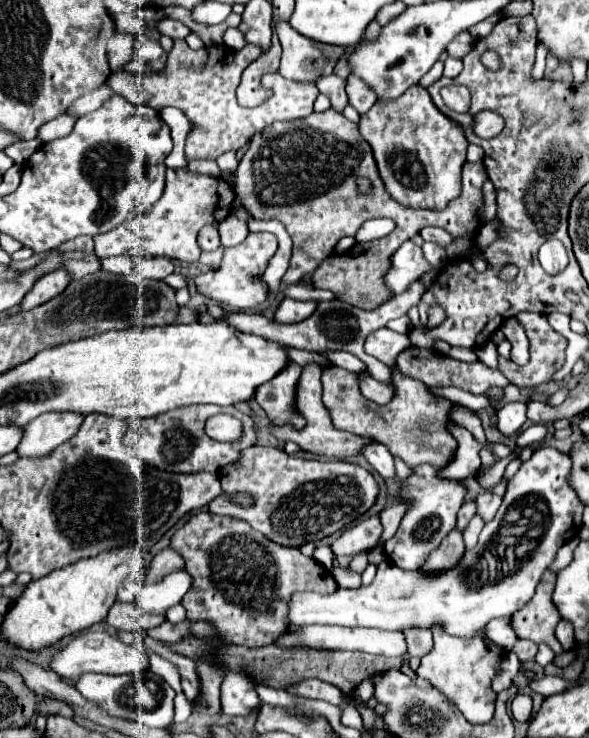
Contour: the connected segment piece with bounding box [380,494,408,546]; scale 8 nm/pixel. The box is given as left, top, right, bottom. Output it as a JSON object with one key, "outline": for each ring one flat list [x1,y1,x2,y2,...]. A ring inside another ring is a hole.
{"outline":[[390,494,388,506,386,506,386,508,382,510,382,514,380,514,380,520,382,520,382,526,384,526,384,534,382,534,380,546,382,546,384,540,388,540,388,538,398,530,402,518,404,518,404,514,406,514,406,510,408,510,408,504,402,502,402,500,398,500,394,494]]}

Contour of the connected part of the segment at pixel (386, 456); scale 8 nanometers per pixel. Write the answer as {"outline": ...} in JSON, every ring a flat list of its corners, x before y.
{"outline":[[372,442,364,450,364,458,372,464,372,468,382,476,382,478,396,478,396,468,394,468,394,456,382,446,380,442]]}

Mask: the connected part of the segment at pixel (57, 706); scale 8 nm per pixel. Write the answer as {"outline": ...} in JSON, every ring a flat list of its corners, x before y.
{"outline":[[44,697,43,700,40,703,39,707,39,713,44,715,49,714,60,714,62,716,65,716,67,718,73,718,74,717,74,711,70,706,67,704,50,699,48,697]]}

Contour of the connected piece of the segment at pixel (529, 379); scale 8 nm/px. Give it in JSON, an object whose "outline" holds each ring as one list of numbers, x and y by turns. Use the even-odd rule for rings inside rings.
{"outline":[[520,312,518,320,522,322,522,326,528,330,528,340,530,340,530,360,524,366,514,364,508,358,502,358,498,354,498,370,508,378,510,384,518,386,518,388,534,388,538,384,544,384,556,370,562,368,564,364,564,350,566,350,566,338,558,332,554,332,546,320,544,314,536,314,536,312]]}

